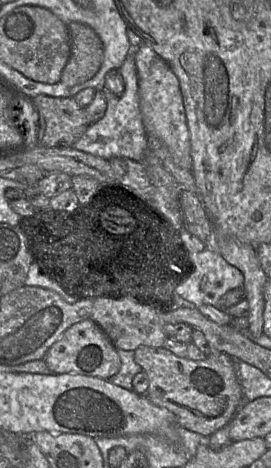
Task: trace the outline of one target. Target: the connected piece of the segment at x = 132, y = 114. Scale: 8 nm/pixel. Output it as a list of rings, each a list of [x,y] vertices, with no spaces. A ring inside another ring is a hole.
[[[127,26],[127,36],[131,45],[129,52],[119,68],[125,84],[121,96],[103,89],[107,108],[105,115],[95,123],[88,126],[81,138],[73,144],[73,148],[110,160],[111,158],[128,158],[134,161],[143,161],[149,154],[147,134],[144,129],[138,96],[138,76],[135,65],[135,55],[138,47],[142,45],[141,38]]]

